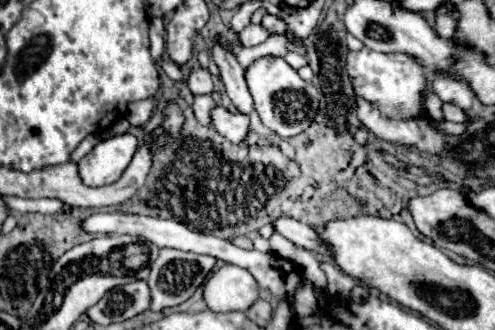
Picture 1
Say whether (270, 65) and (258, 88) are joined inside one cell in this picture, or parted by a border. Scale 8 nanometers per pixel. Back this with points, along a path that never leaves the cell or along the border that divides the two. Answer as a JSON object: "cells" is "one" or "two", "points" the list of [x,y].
{"cells":"one","points":[[266,77]]}

